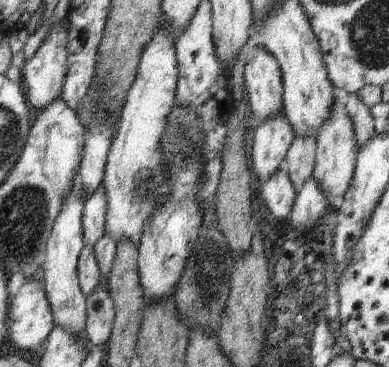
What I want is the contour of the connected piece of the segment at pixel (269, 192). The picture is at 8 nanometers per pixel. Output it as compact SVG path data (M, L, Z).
M280 169L261 186L262 199L276 219L288 219L293 208L297 191L294 189L286 169Z

